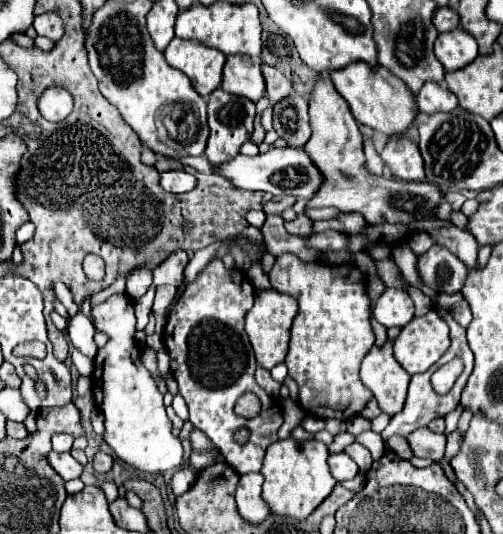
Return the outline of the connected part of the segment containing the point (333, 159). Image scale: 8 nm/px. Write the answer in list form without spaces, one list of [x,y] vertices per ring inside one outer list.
[[[319,72],[319,78],[309,94],[309,118],[311,118],[311,138],[305,144],[311,160],[323,170],[325,184],[315,198],[309,200],[309,208],[333,206],[341,212],[361,212],[365,220],[373,226],[377,224],[411,224],[417,220],[433,220],[435,208],[445,200],[443,192],[429,182],[403,182],[403,180],[387,180],[379,176],[369,176],[365,170],[363,156],[363,136],[357,128],[357,122],[345,102],[339,98],[341,94],[335,90],[329,72]]]

